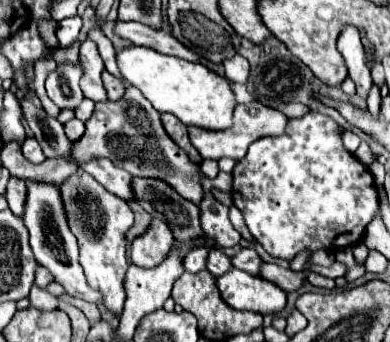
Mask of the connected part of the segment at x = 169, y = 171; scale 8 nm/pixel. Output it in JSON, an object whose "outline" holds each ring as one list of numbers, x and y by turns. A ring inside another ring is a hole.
{"outline":[[129,86,119,102,99,102,91,120,85,126,85,134,73,144,75,158,79,162,87,162,93,158,109,158,115,166,131,172,137,178,159,178,167,182,175,192,179,192,185,200,193,204,201,204,203,200,203,184,201,172,189,160,187,152,183,152,171,136,167,136,161,114,143,98,135,86]]}

